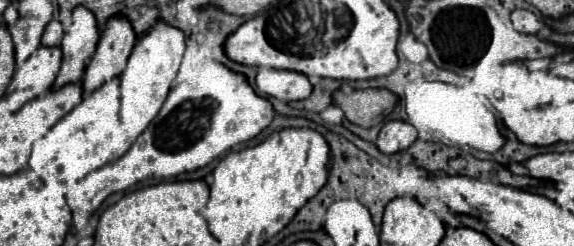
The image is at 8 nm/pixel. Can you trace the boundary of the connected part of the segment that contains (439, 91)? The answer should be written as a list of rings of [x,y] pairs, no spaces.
[[[411,82],[405,86],[405,110],[407,120],[417,130],[435,130],[457,146],[469,146],[481,152],[497,152],[503,148],[505,138],[499,132],[495,114],[479,100],[465,96],[465,90],[459,90],[445,82]]]

